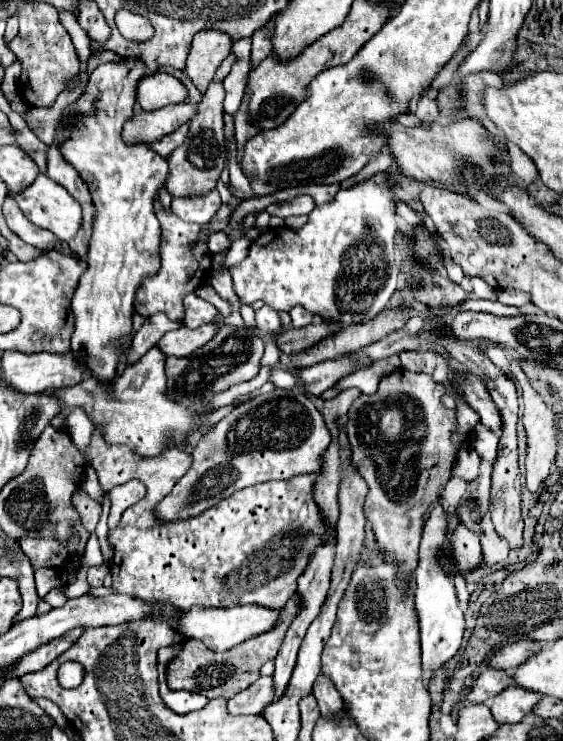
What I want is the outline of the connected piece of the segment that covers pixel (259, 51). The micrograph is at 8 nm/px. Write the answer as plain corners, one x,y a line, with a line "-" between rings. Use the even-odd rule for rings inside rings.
272,22
252,34
252,68
256,68
272,52

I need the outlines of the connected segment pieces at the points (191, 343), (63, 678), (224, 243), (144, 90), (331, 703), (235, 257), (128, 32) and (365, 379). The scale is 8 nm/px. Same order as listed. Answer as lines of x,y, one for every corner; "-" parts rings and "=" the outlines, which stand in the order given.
204,324
200,328
186,328
180,326
178,330
172,330
164,334
164,340
160,340
160,350
168,356
190,356
196,348
208,344
218,332
218,324
=
64,662
58,670
58,682
64,688
74,688
84,680
84,668
78,662
=
218,232
218,234
212,234
210,238
208,238
208,242
210,242
210,252
212,254
216,254
216,252
222,252
224,248
228,248
230,246
230,240
228,240
228,236
224,234
224,232
=
150,74
138,82
136,100
142,110
158,110
168,104
180,104
188,100
186,86
170,74
=
320,674
314,682
314,688
312,688
312,694
316,696
318,700
318,706
320,706
320,712
322,716
334,716
334,714
340,714
340,708
344,704
344,700
340,698
338,690
332,686
332,680
324,674
=
242,236
240,240
236,240
236,242
230,246
230,250
228,250
228,254
226,254
224,264
222,264
222,266
214,264
214,270
218,270
218,268
226,268
226,270
228,270
230,266
234,266
234,264
242,262
242,260
246,258
246,254
248,254
248,246
250,246
250,240
248,240
246,236
=
122,8
118,14
116,14
116,22
118,22
118,30
120,34
124,34
126,40
132,40
132,42
144,42
144,40
150,40
154,36
154,28
152,24
136,14
136,12
130,12
126,8
=
396,354
386,358
386,360
378,360
370,368
360,368
354,374
340,379
332,388
326,390
319,397
325,401
330,400
346,388
352,388
352,386
358,388
362,394
374,394
376,388
378,388
380,378
394,372
398,366
400,366
400,358

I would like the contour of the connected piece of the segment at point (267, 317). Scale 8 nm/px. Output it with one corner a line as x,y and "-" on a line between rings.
262,306
258,312
256,312
256,324
258,324
258,330
262,332
276,332
278,328
282,328
282,320
278,316
276,310
268,308
268,306

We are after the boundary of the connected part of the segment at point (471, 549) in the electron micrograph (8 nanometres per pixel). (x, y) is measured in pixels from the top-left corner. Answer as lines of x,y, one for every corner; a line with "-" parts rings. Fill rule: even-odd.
458,526
454,532
454,544
452,552
442,558
448,572
464,574
470,568
478,566
482,560
482,546
480,546
480,534
468,530
466,526

